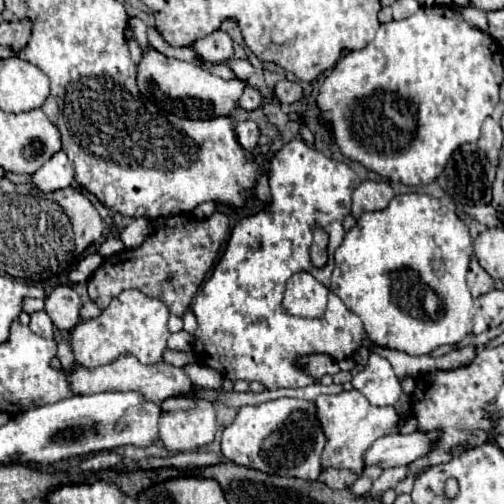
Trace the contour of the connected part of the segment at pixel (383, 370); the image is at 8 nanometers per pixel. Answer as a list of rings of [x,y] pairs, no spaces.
[[[371,352],[367,366],[351,378],[351,386],[367,396],[373,406],[395,406],[401,396],[401,384],[391,364]]]

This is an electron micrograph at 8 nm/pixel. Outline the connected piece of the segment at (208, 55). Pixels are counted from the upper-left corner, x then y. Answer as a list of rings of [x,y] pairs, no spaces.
[[[217,30],[217,32],[197,40],[193,44],[193,50],[205,62],[225,62],[233,56],[233,42],[223,30]]]

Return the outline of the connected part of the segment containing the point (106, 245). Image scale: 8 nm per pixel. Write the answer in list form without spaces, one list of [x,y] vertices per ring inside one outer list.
[[[111,236],[111,238],[107,238],[107,240],[99,246],[97,252],[99,252],[103,258],[109,258],[109,256],[113,256],[115,252],[121,252],[121,250],[123,250],[123,244],[119,242],[119,238],[113,238],[113,236]]]

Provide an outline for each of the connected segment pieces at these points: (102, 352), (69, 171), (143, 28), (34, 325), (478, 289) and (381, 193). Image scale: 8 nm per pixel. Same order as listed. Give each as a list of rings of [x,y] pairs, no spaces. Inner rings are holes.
[[[125,290],[101,312],[99,318],[81,320],[71,330],[71,348],[77,364],[85,368],[97,368],[109,362],[115,362],[121,356],[135,356],[141,364],[163,362],[163,352],[167,348],[167,306],[157,300],[141,294],[139,290]]]
[[[61,150],[33,174],[33,186],[41,192],[63,190],[69,188],[71,184],[73,184],[73,164]]]
[[[133,17],[129,19],[129,28],[131,28],[132,39],[134,39],[141,48],[149,48],[147,42],[147,25],[142,20]]]
[[[45,310],[31,314],[29,328],[31,328],[35,334],[43,336],[43,338],[53,338],[53,322],[51,322],[51,318],[49,318],[49,314],[47,314]]]
[[[475,258],[471,260],[471,266],[469,266],[467,286],[469,286],[469,292],[471,292],[473,298],[477,298],[477,296],[481,296],[481,294],[487,294],[489,290],[495,288],[493,278],[479,266],[479,262],[477,262]]]
[[[365,180],[359,184],[359,188],[353,192],[353,218],[361,218],[365,212],[373,210],[383,210],[391,200],[395,192],[391,190],[389,182],[375,182],[375,180]]]

